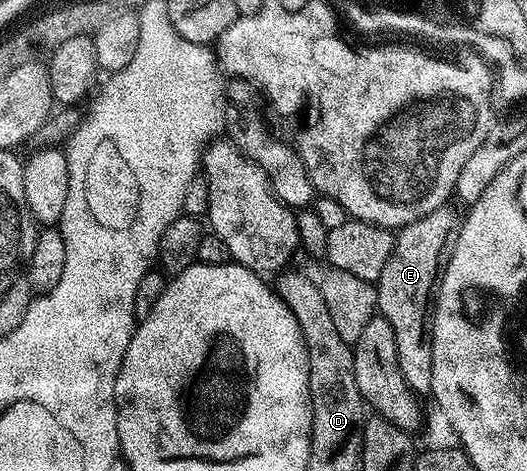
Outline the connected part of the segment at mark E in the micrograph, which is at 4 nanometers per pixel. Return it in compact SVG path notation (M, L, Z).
M444 207L427 217L414 221L398 230L395 250L377 282L379 290L378 312L393 327L397 343L397 359L410 384L419 387L431 376L431 343L429 340L429 310L433 294L441 277L445 250L457 229L457 217L451 207Z

